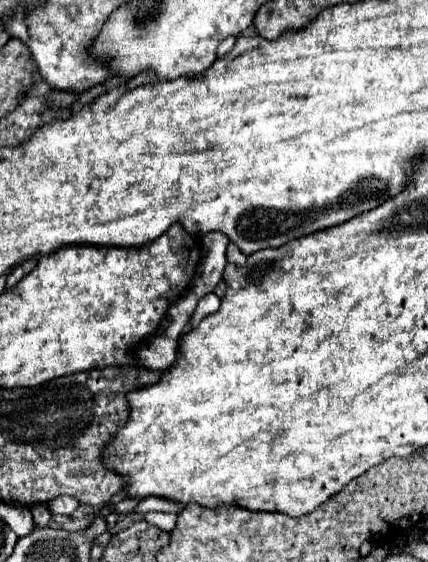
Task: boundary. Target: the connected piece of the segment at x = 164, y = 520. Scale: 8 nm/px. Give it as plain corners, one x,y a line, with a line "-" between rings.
147,513
147,515
145,515
145,521
161,527
163,531
171,531
171,529
175,527
177,513

